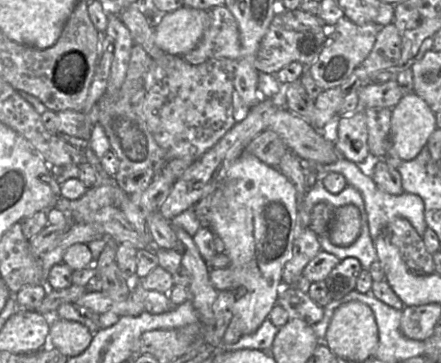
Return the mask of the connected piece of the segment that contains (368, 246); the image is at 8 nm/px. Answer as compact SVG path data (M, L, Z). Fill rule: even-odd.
M361 224L360 235L350 246L341 247L333 244L329 234L324 234L319 239L322 250L335 255L340 260L355 257L360 261L362 269L369 270L372 263L378 260L375 242L370 236L369 224Z

